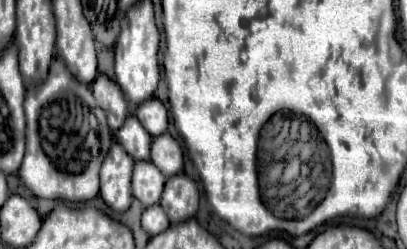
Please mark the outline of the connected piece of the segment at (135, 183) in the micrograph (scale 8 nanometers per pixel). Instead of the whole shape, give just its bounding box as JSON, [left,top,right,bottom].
[132,162,164,208]

